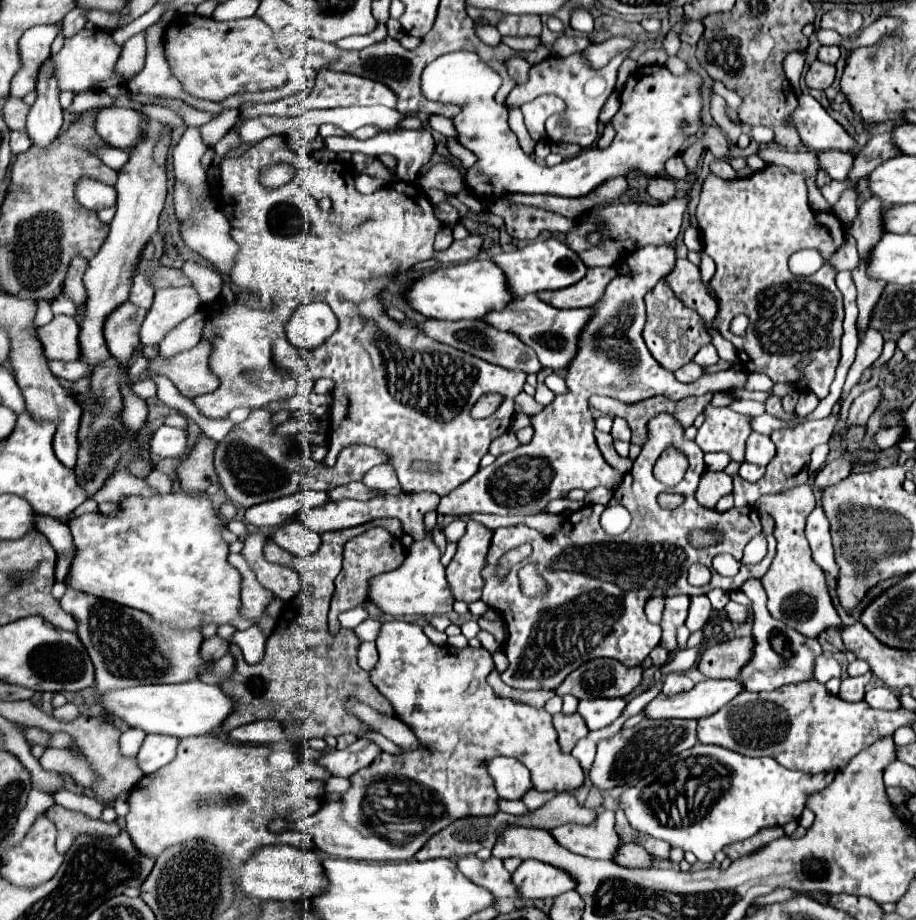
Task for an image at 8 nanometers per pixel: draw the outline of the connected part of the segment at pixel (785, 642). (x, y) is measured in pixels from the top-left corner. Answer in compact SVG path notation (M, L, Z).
M759 579L747 581L741 591L753 601L753 633L755 633L755 647L751 663L739 673L737 681L743 683L745 691L775 691L783 685L801 683L813 679L815 673L815 659L823 653L817 639L807 639L797 631L791 631L783 621L773 619L767 613L767 595Z

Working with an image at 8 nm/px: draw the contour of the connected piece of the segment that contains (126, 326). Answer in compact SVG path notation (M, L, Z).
M121 303L113 315L109 315L107 325L103 325L103 337L107 339L107 349L111 355L127 369L127 361L135 347L139 345L139 327L145 319L145 309L133 303Z

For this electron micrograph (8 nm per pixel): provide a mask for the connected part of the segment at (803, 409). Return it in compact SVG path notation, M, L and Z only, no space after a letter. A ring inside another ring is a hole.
M803 393L797 401L797 407L795 407L795 413L797 415L809 415L815 407L817 407L819 399L813 395L813 393Z

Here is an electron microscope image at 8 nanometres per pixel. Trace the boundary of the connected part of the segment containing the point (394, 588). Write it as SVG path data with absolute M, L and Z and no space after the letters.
M436 511L425 514L424 524L427 537L421 541L413 541L405 563L391 571L375 577L371 581L371 601L379 605L385 613L391 615L441 615L453 611L453 595L447 587L445 567L441 565L441 551L433 541L433 529L437 524Z

